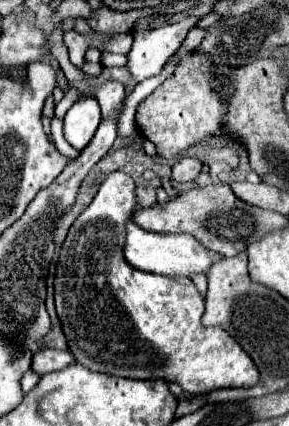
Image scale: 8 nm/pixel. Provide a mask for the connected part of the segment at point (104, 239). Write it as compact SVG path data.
M122 171L110 173L104 183L100 185L94 201L78 215L78 219L72 223L62 247L60 247L60 257L56 263L56 279L54 279L54 301L56 301L56 313L62 321L62 331L68 339L68 349L74 355L74 359L88 367L90 371L106 373L106 375L116 375L116 377L132 377L132 379L166 379L178 383L184 393L190 395L200 395L200 393L210 393L214 389L222 387L252 387L258 383L258 369L252 363L252 359L246 355L246 351L220 327L204 327L202 325L202 313L204 313L204 297L196 291L196 285L190 279L168 279L160 277L154 273L144 273L140 269L134 269L128 265L124 259L124 235L126 235L126 223L132 219L132 215L138 211L138 197L136 197L136 185L134 179Z

